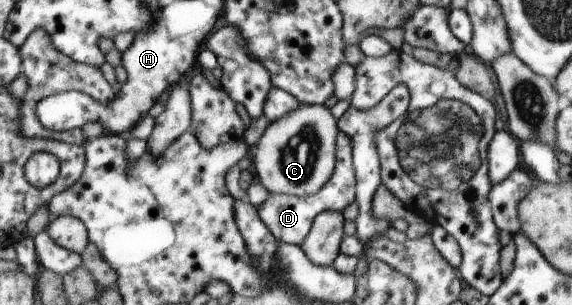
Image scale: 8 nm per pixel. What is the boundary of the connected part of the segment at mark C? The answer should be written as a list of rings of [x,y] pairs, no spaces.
[[[297,104],[294,112],[270,122],[254,145],[254,180],[269,194],[295,197],[314,194],[333,173],[338,130],[336,120],[323,104]]]

